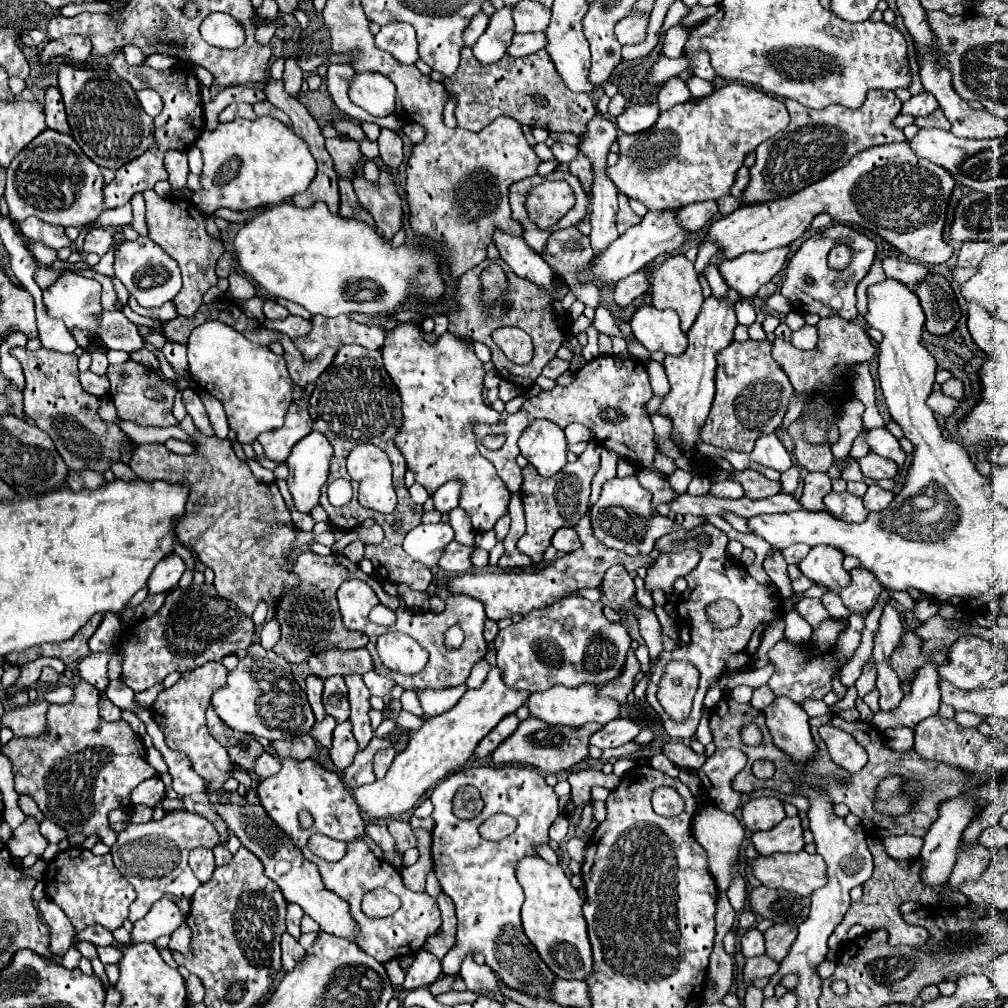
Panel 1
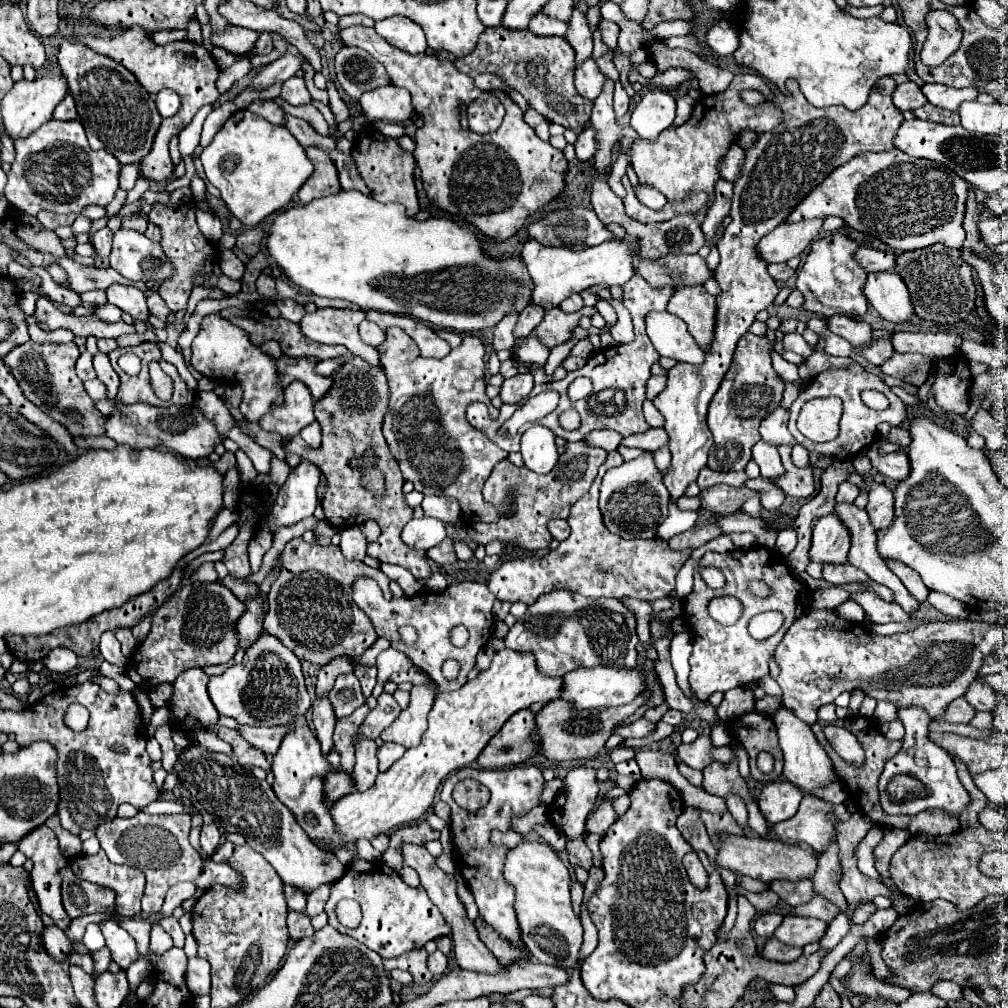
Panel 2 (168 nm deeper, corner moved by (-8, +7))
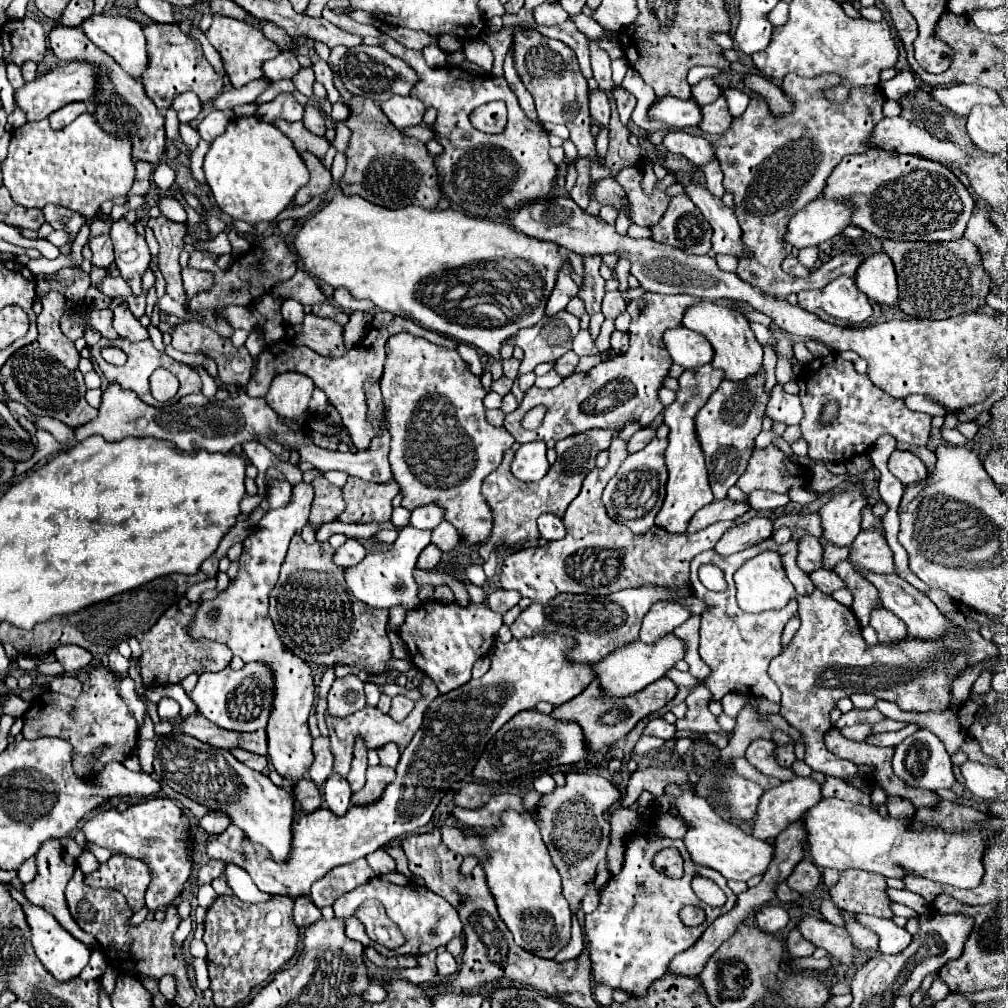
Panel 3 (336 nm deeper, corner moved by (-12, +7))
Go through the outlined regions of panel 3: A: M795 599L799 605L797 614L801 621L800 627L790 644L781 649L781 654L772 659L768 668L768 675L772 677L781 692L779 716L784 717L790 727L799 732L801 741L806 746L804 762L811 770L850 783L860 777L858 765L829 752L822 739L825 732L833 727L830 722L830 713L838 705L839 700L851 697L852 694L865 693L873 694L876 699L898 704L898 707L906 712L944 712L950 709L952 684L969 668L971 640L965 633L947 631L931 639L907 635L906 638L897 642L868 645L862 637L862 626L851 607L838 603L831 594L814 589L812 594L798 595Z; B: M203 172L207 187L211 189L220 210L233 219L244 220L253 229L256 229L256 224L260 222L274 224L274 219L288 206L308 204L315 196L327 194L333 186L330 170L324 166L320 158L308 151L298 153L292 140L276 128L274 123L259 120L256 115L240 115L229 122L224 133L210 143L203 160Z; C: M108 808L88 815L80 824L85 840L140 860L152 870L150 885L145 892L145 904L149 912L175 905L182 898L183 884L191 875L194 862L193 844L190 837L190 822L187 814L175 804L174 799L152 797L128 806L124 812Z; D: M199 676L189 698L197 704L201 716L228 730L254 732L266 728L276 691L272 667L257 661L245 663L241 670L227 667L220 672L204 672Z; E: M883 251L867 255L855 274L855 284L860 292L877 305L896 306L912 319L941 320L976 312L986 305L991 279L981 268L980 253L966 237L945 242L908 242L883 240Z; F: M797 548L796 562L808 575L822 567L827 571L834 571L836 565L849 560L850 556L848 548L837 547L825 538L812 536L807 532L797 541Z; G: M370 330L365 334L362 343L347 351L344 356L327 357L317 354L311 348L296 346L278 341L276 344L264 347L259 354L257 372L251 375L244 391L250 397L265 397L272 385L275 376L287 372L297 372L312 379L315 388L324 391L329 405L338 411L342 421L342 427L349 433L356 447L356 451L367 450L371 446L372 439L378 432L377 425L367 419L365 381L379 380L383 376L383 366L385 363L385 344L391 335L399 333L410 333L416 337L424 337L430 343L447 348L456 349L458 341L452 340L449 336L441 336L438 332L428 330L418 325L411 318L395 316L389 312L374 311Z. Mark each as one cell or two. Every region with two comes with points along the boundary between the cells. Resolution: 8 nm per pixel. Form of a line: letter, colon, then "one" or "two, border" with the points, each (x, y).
A: one
B: two, border (301, 153), (300, 155), (309, 172), (309, 179), (293, 196), (293, 203)
C: one
D: one
E: two, border (882, 251), (891, 259), (894, 266), (897, 277), (899, 306)
F: two, border (821, 537), (822, 552), (823, 566)
G: one

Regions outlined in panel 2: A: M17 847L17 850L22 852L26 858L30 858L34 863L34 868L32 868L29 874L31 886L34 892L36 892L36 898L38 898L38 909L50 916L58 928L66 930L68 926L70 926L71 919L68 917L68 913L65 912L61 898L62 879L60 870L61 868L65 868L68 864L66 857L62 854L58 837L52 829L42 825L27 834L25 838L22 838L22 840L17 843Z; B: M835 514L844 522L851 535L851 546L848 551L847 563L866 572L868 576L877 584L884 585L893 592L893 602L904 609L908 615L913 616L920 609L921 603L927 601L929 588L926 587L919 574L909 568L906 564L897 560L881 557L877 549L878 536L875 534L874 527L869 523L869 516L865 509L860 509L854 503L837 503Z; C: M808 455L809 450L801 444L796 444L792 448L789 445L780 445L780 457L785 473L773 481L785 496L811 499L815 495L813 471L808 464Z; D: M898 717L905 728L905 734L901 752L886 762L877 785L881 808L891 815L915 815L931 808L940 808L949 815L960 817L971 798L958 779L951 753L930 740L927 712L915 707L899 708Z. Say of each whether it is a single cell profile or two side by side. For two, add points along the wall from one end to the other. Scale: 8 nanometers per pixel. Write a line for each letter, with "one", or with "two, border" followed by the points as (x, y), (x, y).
A: one
B: two, border (883, 557), (883, 562), (887, 567), (920, 603)
C: two, border (792, 448), (790, 451), (791, 461), (797, 466), (808, 467)
D: one

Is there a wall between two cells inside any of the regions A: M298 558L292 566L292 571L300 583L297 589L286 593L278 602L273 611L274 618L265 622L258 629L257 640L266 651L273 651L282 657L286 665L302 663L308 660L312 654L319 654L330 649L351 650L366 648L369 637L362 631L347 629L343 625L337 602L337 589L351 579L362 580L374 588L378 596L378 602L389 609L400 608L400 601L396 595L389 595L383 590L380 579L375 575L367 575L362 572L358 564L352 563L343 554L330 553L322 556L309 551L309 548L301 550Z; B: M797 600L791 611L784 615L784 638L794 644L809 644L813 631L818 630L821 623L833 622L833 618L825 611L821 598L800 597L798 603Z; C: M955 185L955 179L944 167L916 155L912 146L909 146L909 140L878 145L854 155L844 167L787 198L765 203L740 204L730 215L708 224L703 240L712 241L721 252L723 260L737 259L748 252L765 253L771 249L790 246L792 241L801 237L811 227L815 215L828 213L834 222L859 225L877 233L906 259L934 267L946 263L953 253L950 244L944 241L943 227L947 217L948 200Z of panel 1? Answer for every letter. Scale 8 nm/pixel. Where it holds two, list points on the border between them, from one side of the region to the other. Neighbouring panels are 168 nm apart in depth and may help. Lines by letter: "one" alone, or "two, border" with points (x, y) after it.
A: two, border (274, 618), (279, 623), (280, 637), (273, 646), (273, 649)
B: two, border (792, 609), (804, 619), (813, 630)
C: one

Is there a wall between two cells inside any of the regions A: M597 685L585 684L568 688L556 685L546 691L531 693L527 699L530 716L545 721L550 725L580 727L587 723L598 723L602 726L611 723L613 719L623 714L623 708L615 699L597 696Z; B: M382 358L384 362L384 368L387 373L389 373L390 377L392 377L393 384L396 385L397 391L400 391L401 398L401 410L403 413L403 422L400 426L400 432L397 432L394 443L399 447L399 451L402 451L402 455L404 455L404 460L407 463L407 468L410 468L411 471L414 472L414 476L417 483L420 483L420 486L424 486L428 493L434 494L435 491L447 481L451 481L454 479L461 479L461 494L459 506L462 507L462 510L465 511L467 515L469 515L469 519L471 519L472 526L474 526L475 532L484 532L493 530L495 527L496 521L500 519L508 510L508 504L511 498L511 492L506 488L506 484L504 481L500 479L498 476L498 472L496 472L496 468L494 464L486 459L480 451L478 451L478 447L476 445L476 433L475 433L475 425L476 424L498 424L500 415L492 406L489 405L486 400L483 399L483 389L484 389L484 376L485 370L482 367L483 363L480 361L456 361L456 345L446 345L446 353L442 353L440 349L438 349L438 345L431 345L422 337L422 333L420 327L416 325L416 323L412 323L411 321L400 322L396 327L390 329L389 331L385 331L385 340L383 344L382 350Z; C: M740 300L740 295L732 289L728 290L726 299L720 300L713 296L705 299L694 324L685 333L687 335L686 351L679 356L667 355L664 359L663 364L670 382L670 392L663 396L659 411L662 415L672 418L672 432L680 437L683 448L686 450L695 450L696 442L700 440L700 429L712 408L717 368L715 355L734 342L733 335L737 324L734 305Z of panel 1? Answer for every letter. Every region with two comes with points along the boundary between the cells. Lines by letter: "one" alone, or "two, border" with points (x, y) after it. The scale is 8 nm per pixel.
A: one
B: one
C: one

